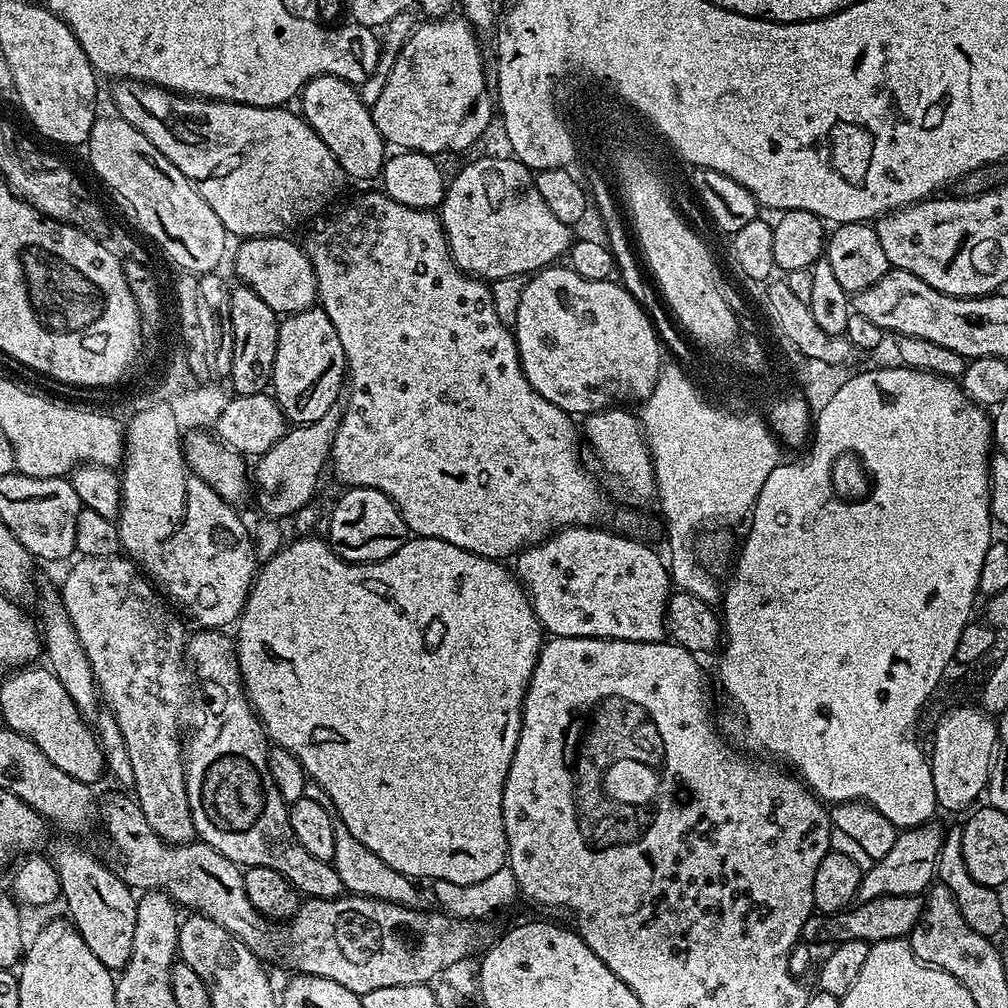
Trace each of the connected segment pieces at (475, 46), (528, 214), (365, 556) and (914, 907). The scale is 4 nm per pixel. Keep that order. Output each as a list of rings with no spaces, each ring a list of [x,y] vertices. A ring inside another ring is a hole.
[[[452,14],[447,18],[428,18],[423,21],[425,24],[417,23],[413,27],[412,33],[408,35],[408,40],[395,53],[396,61],[392,64],[392,69],[386,72],[384,76],[384,85],[382,86],[382,94],[378,94],[378,98],[370,105],[372,117],[374,118],[374,126],[378,126],[378,130],[382,134],[382,138],[389,145],[393,144],[393,149],[407,150],[410,152],[425,152],[427,156],[439,157],[439,152],[464,152],[471,144],[476,144],[484,136],[484,131],[492,124],[492,116],[494,120],[494,96],[490,91],[490,80],[484,77],[484,56],[480,53],[480,44],[478,33],[463,15]]]
[[[480,156],[470,161],[453,180],[451,177],[447,181],[444,203],[438,209],[440,224],[444,227],[444,237],[448,239],[448,249],[454,262],[469,276],[485,282],[511,276],[527,277],[555,265],[556,256],[563,257],[572,247],[574,239],[573,229],[558,222],[550,206],[546,206],[542,194],[538,194],[533,169],[518,159],[505,156]]]
[[[373,488],[344,490],[340,501],[332,508],[332,517],[330,515],[327,517],[326,528],[327,526],[326,539],[328,543],[343,560],[350,560],[353,564],[371,564],[374,560],[390,558],[390,554],[394,554],[410,538],[406,522],[400,511],[394,506],[394,502],[390,498],[386,498],[386,494],[382,494],[382,490],[374,490]]]
[[[888,895],[857,903],[855,906],[838,913],[813,913],[804,922],[801,941],[810,946],[816,942],[866,941],[876,943],[884,940],[903,939],[920,921],[924,900],[921,895]]]

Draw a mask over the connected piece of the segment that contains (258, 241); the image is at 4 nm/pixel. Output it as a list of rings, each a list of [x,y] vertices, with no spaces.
[[[249,236],[247,238],[241,239],[239,241],[240,249],[236,252],[236,272],[238,275],[240,275],[239,283],[243,285],[245,288],[249,288],[250,290],[254,290],[254,294],[258,294],[260,298],[262,298],[262,302],[266,302],[266,306],[270,306],[270,310],[274,310],[277,312],[277,314],[291,314],[293,312],[301,312],[302,310],[306,310],[307,308],[313,307],[317,303],[318,295],[316,293],[316,275],[314,274],[314,266],[310,262],[310,258],[307,256],[307,254],[304,252],[303,247],[299,243],[295,244],[294,241],[288,240],[292,238],[285,238],[284,236]]]

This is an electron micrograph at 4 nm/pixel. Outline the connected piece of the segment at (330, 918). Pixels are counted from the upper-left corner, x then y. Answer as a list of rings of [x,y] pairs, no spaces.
[[[128,794],[120,795],[124,796],[112,796],[102,804],[104,828],[116,851],[115,871],[133,889],[167,892],[177,905],[192,908],[188,910],[218,922],[261,961],[281,960],[286,967],[296,968],[292,970],[297,973],[330,978],[330,982],[338,982],[338,986],[346,986],[346,990],[361,997],[370,994],[370,990],[382,990],[386,986],[431,985],[439,972],[462,963],[467,956],[474,955],[476,951],[479,953],[485,947],[484,939],[488,932],[479,928],[481,925],[475,919],[460,919],[440,910],[415,912],[415,907],[406,904],[391,904],[385,900],[351,894],[330,897],[329,900],[305,899],[287,922],[277,922],[263,916],[254,902],[250,902],[244,885],[244,872],[239,865],[230,862],[230,858],[218,854],[218,850],[206,843],[169,844],[167,840],[158,838],[158,834],[150,830],[150,822],[146,822],[146,814],[142,814],[135,799]]]

